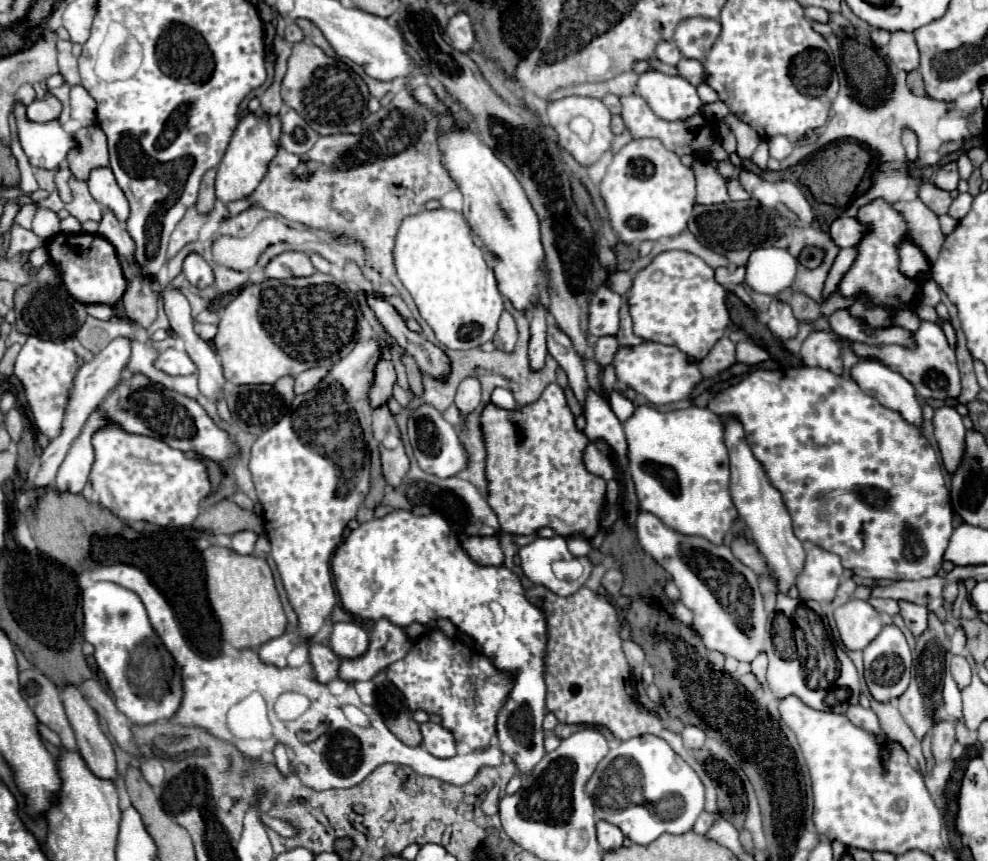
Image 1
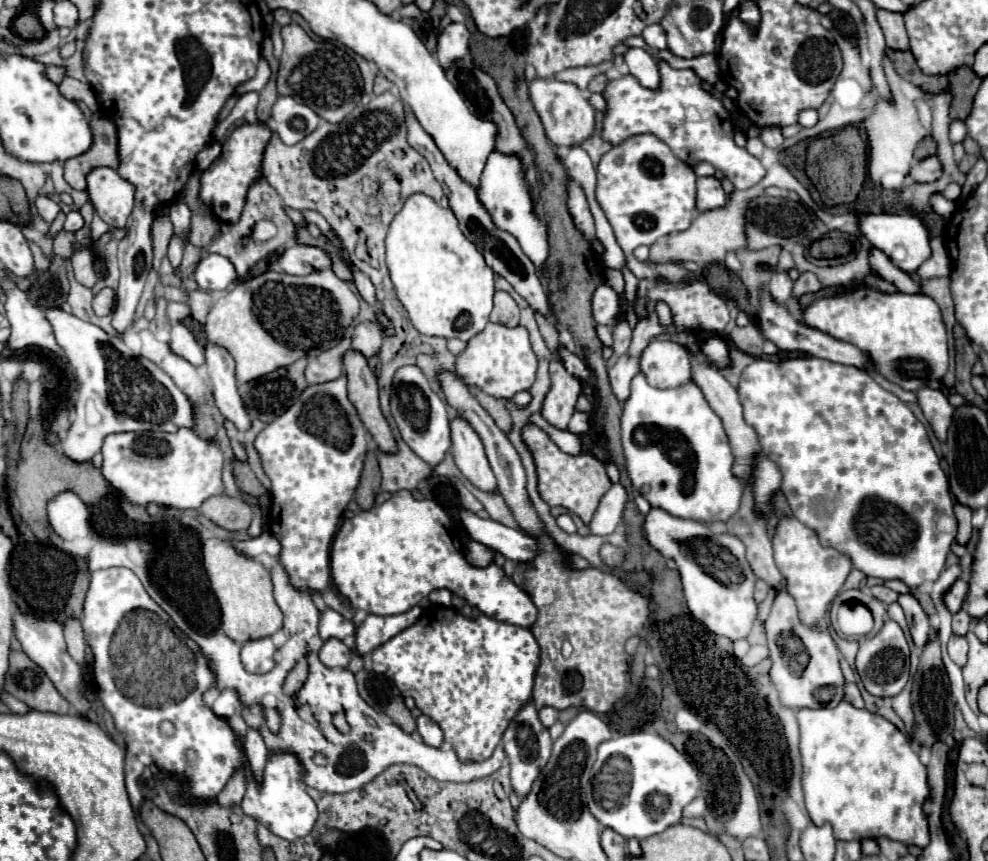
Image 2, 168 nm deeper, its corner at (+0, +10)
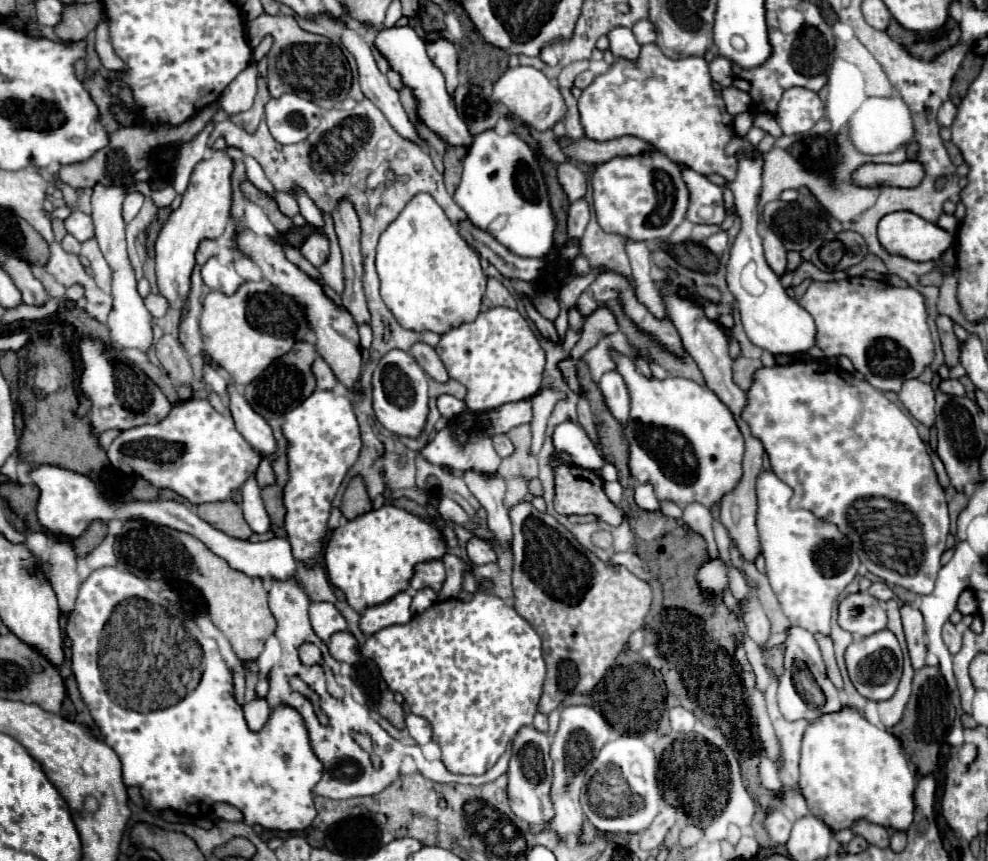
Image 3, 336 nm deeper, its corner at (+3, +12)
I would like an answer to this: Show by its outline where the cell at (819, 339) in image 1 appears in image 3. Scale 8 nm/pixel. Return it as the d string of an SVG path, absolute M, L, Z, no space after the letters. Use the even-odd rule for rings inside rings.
M847 277L831 283L811 283L807 293L799 299L799 305L815 319L817 325L817 347L827 357L845 355L853 367L877 389L899 393L901 385L909 379L917 379L925 367L935 359L935 345L927 325L927 303L925 297L913 287L893 287L883 281L867 277Z

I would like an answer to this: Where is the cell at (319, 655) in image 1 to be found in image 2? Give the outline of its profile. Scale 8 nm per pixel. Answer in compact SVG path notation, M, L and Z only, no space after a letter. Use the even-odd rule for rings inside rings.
M328 639L320 649L320 661L326 667L348 667L350 657L352 651L340 639Z

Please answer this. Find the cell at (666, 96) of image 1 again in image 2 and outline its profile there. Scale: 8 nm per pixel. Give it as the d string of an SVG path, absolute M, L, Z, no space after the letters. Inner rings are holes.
M632 47L624 53L624 63L628 65L630 73L648 89L656 89L658 87L658 65L656 61L644 51L644 49L638 49L638 47Z

